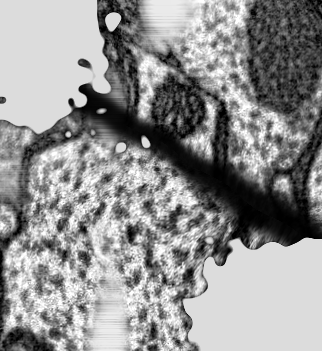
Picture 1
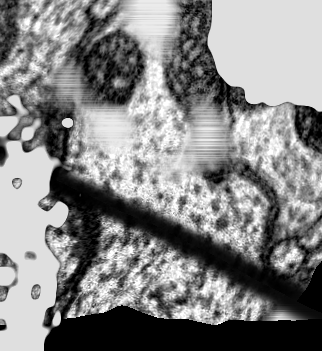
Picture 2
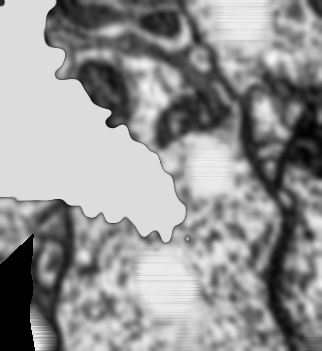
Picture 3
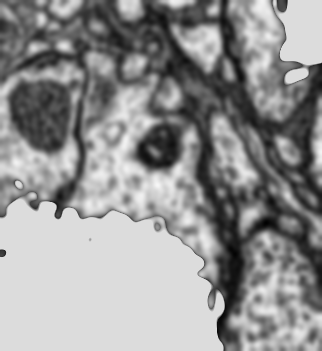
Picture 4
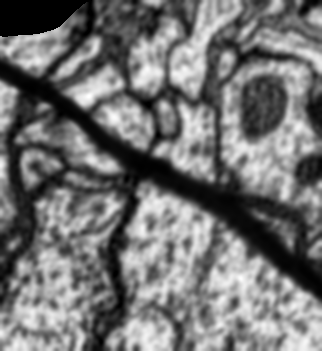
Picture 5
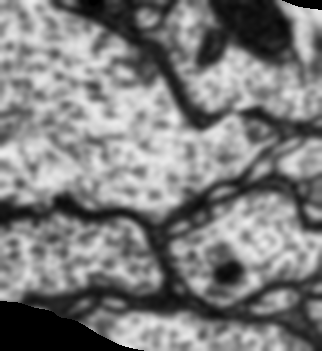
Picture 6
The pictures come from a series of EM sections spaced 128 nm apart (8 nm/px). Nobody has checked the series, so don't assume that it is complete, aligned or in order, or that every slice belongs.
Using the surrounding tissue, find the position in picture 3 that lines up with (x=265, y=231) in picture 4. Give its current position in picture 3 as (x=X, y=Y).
(x=294, y=179)

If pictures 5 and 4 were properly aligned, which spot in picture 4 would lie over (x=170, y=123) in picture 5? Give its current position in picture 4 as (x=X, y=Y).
(x=143, y=114)

